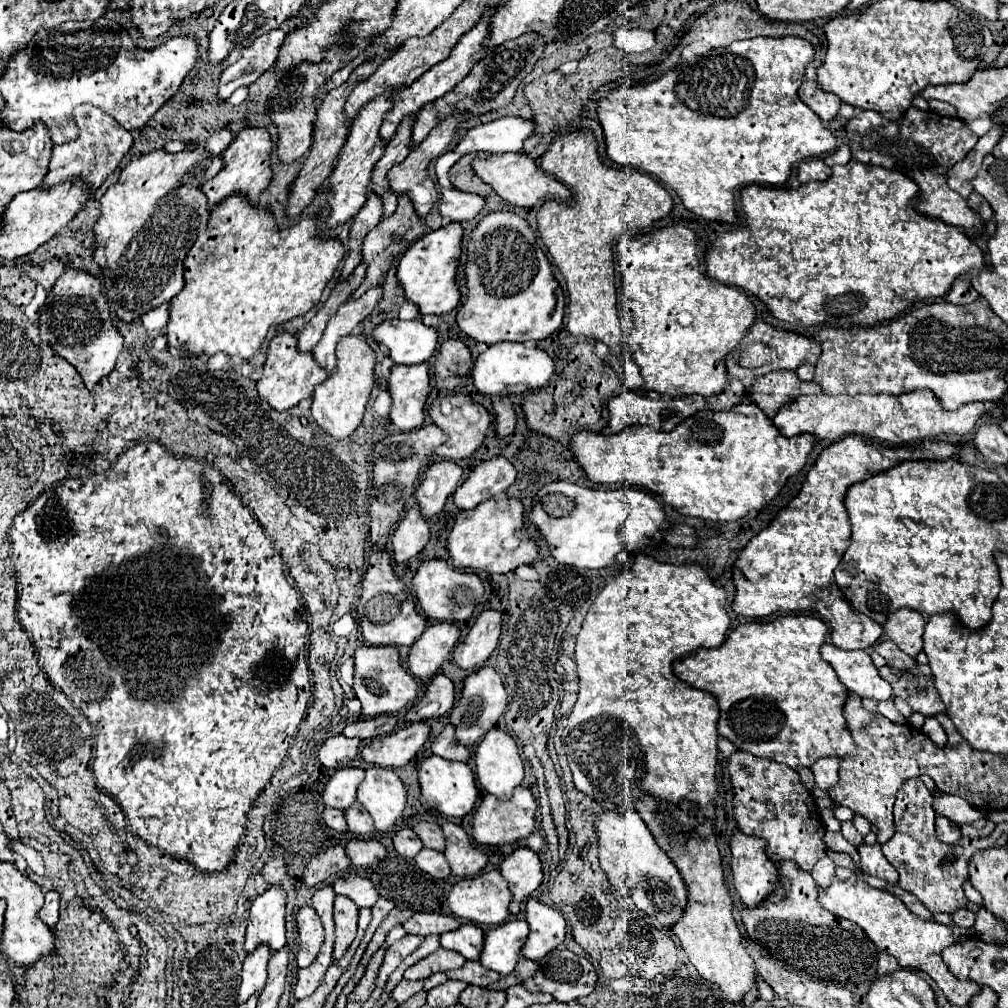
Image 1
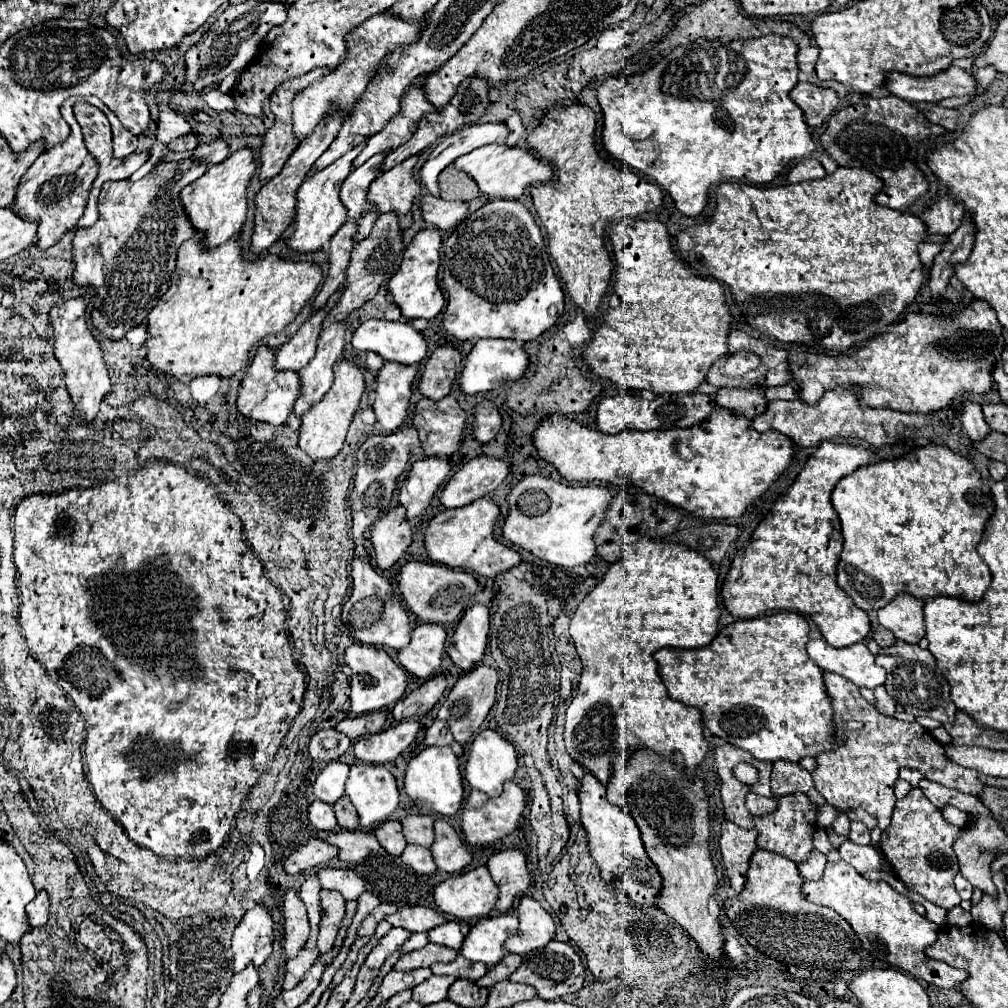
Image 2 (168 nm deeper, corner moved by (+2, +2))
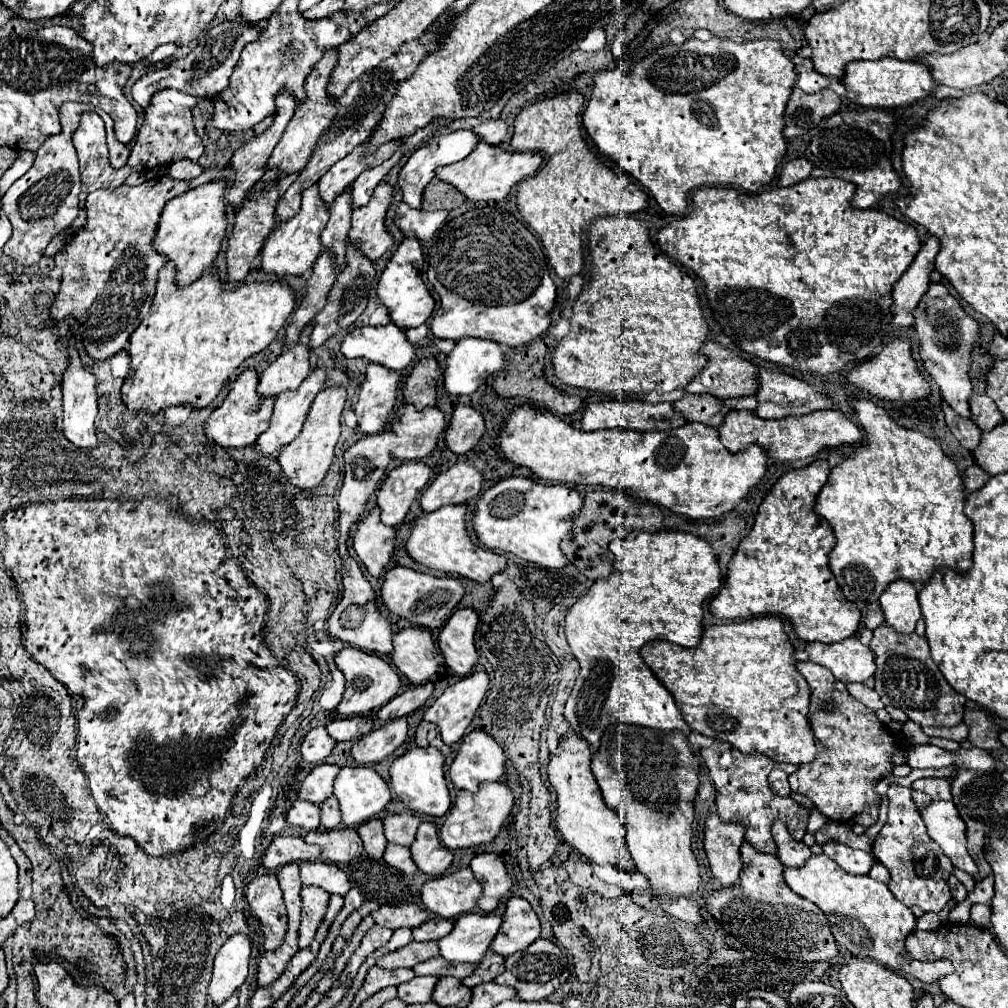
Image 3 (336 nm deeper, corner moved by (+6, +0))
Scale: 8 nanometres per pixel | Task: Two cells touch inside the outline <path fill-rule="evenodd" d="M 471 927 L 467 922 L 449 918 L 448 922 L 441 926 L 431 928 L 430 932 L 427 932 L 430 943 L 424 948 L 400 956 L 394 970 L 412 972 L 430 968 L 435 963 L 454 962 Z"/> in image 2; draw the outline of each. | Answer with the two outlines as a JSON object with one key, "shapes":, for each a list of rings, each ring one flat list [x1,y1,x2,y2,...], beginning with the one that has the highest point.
{"shapes":[[[449,918,448,922,444,922,444,924,436,928,431,928,430,932,427,932,429,942,452,948,460,953,463,942,469,931,471,931,471,927,467,922]],[[429,943,424,948,400,956,394,970,412,972,417,969,430,968,435,963,454,962,457,956,458,952,452,948]]]}

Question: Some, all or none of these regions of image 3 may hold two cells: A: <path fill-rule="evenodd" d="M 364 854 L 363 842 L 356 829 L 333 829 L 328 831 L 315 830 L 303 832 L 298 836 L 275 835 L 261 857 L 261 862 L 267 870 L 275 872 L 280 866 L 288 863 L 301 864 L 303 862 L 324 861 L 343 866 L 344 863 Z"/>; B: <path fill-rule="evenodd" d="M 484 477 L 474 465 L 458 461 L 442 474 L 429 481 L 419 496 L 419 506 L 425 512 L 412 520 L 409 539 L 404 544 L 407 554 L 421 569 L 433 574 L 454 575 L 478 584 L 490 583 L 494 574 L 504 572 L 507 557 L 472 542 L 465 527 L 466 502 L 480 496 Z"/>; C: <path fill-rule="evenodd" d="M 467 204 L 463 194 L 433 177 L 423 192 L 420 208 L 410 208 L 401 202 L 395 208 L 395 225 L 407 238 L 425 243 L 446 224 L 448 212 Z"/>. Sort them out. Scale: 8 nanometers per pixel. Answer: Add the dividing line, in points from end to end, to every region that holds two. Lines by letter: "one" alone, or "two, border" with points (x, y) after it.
A: two, border (301, 835), (305, 841), (317, 847), (321, 859)
B: two, border (464, 503), (442, 505), (433, 511), (425, 513)
C: two, border (419, 208), (425, 210), (444, 209), (447, 212)

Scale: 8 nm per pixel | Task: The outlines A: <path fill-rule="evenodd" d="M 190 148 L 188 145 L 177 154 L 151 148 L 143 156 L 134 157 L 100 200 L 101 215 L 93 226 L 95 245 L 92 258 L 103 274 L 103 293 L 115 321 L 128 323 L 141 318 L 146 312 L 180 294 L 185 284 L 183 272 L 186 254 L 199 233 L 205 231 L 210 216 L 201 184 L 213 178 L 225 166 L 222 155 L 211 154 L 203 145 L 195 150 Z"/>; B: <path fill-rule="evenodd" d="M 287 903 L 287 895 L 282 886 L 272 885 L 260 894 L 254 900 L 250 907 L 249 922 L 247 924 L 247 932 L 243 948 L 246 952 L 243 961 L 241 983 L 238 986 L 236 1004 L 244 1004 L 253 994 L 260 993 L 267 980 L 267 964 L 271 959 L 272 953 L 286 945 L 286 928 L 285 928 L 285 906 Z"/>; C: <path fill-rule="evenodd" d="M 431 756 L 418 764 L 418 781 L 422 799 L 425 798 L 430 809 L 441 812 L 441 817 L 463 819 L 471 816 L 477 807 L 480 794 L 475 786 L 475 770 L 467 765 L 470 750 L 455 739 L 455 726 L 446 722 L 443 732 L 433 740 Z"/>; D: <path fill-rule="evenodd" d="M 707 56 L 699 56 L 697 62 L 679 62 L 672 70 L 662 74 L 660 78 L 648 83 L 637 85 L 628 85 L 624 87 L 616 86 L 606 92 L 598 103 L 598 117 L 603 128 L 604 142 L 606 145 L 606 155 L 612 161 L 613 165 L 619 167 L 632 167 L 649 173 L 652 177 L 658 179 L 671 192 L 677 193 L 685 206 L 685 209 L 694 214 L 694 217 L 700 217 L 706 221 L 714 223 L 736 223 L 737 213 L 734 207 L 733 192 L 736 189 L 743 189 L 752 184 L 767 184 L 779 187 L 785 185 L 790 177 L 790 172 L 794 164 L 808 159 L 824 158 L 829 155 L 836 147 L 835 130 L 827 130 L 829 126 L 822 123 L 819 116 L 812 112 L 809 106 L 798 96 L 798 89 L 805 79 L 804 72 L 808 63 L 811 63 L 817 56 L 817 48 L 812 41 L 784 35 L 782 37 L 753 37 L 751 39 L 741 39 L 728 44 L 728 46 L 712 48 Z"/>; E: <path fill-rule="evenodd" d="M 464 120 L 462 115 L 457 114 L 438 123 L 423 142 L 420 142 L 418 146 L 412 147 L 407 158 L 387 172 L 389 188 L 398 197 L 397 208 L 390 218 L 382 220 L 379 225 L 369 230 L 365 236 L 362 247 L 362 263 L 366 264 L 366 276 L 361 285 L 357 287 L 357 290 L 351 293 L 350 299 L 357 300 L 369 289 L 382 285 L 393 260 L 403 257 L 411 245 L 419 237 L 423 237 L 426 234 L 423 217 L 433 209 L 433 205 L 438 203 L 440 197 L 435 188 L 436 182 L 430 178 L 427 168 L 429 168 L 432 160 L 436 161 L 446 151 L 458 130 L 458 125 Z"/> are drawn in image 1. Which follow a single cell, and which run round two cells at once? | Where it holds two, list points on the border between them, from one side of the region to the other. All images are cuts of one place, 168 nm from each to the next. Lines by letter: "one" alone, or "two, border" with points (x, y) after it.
A: one
B: two, border (271, 953), (262, 944), (246, 955)
C: two, border (433, 754), (450, 759), (466, 763)
D: one
E: two, border (398, 197), (404, 194), (409, 199), (414, 211), (422, 219)

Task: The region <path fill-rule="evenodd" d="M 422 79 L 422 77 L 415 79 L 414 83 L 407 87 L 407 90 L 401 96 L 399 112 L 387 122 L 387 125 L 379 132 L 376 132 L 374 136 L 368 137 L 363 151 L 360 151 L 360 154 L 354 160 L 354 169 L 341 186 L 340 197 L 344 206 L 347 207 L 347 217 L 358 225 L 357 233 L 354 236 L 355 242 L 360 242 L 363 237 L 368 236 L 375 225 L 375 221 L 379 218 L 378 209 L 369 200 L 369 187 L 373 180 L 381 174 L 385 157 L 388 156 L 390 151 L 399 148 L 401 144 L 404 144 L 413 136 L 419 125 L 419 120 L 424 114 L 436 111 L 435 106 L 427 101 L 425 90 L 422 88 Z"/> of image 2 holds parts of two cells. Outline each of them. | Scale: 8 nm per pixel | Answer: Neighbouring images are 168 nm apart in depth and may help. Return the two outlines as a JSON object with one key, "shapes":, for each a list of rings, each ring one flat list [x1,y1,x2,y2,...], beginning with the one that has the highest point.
{"shapes":[[[415,79,414,83,407,87,401,96,399,112,387,122,387,125,374,136,368,137,363,151,360,151,354,160,354,167,362,166,374,154,399,148,416,132,419,120,424,114,436,111,435,106,427,101,422,79]],[[383,151,371,156,362,166,354,167,343,182,340,197,347,207,347,217,358,225,355,242,368,236,379,218,380,213,369,200,369,187,382,171,383,161,390,151]]]}

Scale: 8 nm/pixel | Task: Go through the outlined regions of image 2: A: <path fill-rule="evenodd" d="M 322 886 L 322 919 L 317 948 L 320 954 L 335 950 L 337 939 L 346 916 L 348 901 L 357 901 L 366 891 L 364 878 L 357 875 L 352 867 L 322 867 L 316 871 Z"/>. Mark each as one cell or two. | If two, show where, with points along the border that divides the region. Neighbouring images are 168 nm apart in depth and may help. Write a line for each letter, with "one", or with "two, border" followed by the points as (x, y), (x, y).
A: two, border (322, 889), (336, 890), (347, 901)

